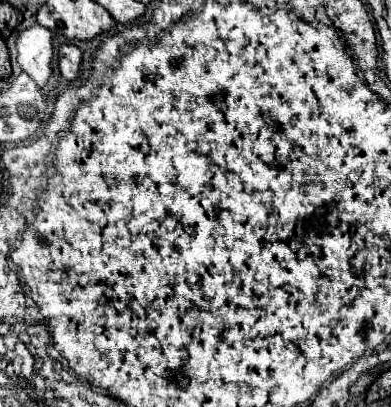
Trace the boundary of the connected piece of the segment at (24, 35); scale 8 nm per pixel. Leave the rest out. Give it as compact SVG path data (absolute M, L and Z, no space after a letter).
M33 25L21 31L17 37L19 65L39 87L43 87L51 77L51 39L51 31L41 25Z

